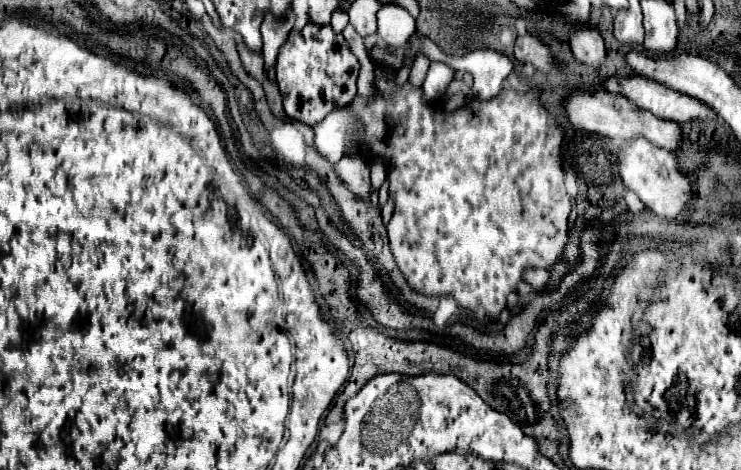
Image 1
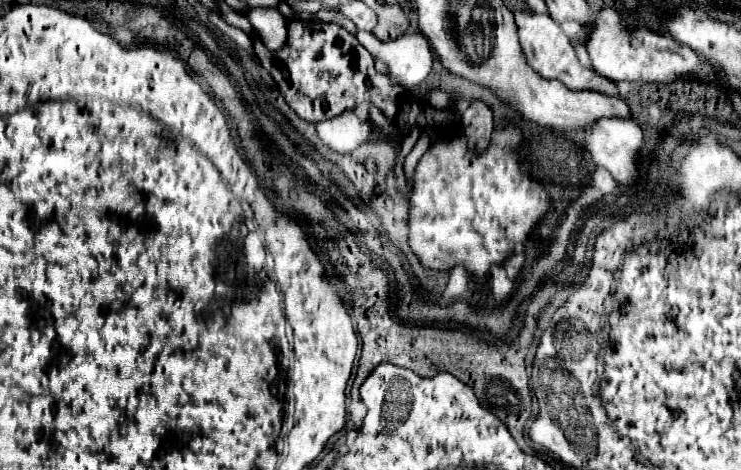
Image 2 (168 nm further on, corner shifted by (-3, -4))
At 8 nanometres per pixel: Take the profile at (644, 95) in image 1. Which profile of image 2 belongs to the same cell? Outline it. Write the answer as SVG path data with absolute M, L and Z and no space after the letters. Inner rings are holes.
M513 9L515 23L519 27L519 39L523 53L527 55L527 63L545 79L559 79L569 89L597 89L609 95L617 93L617 87L601 75L595 75L593 69L583 67L575 55L575 49L561 27L547 13L527 13L521 9Z

